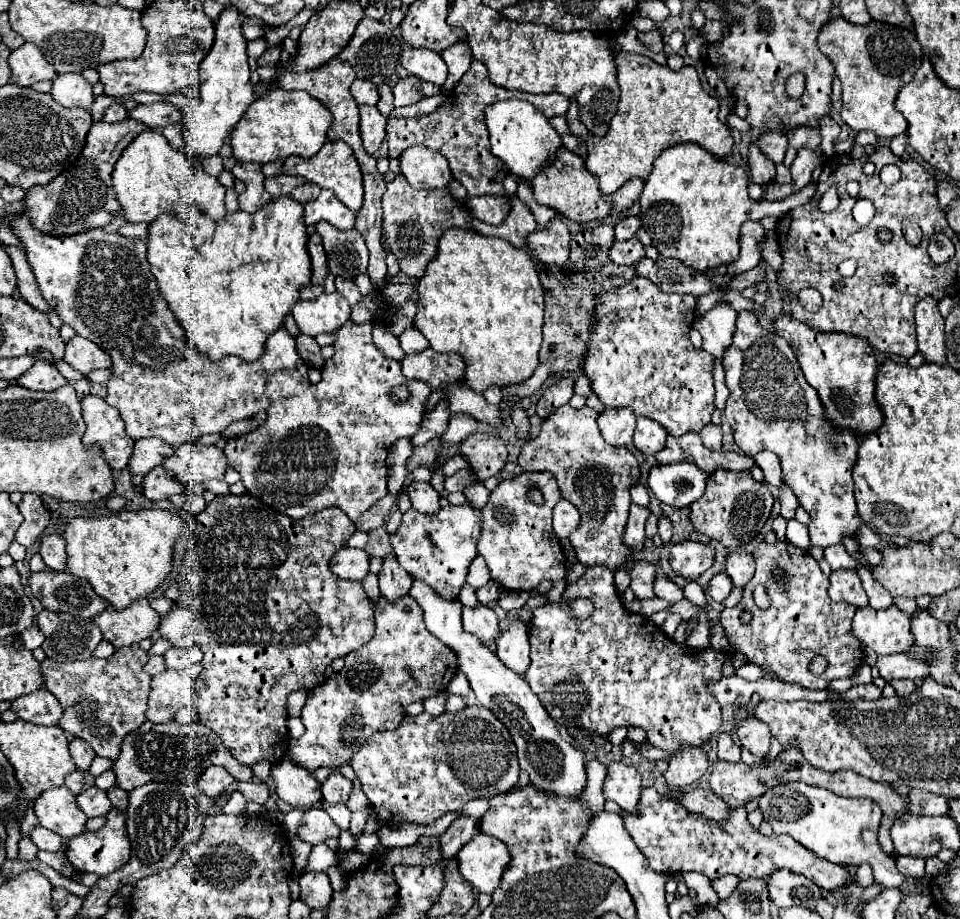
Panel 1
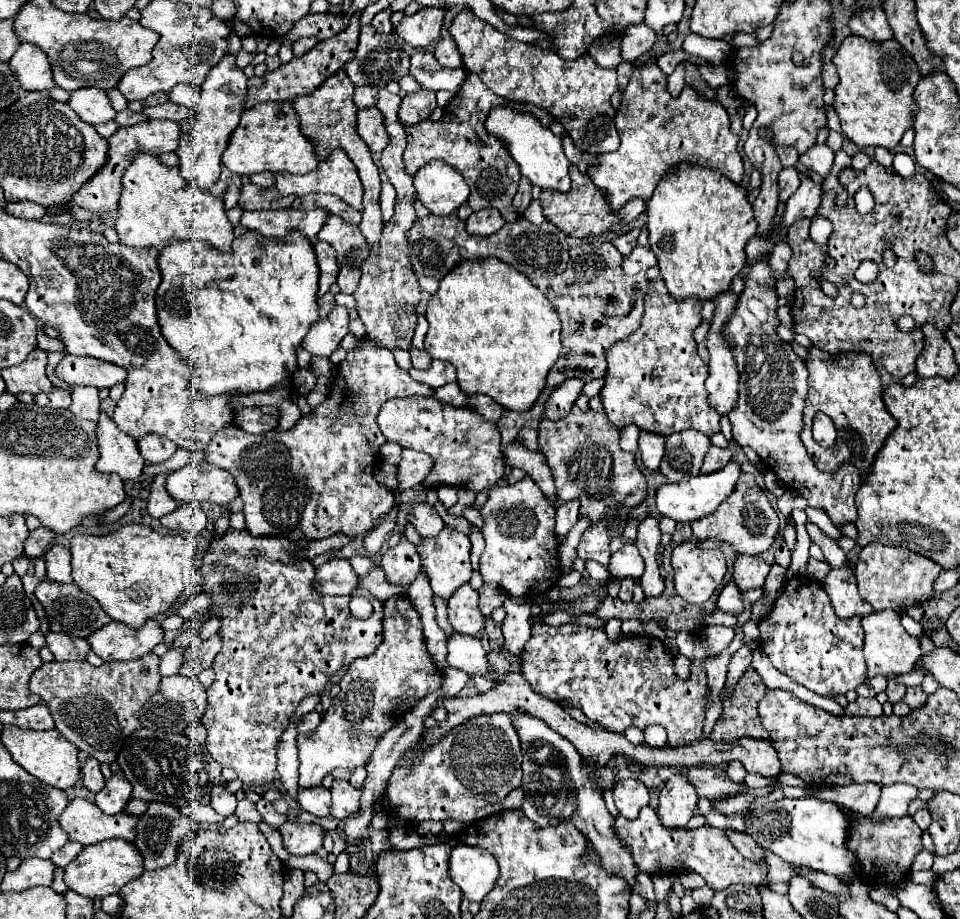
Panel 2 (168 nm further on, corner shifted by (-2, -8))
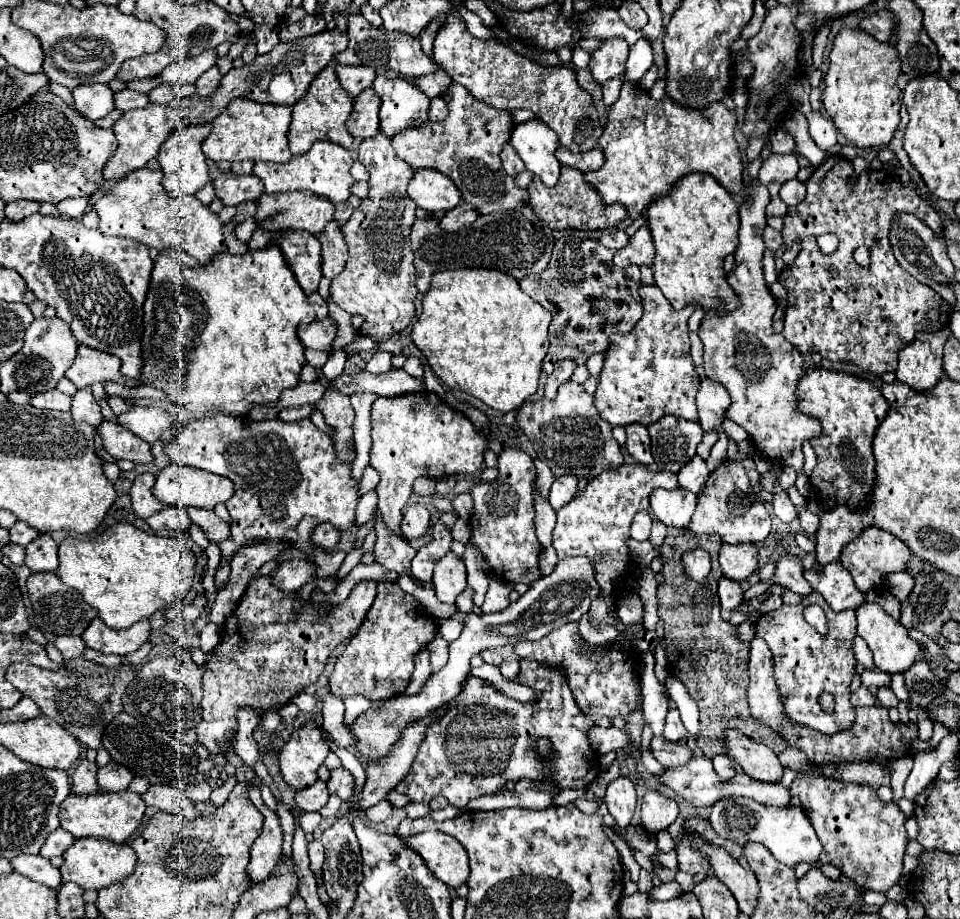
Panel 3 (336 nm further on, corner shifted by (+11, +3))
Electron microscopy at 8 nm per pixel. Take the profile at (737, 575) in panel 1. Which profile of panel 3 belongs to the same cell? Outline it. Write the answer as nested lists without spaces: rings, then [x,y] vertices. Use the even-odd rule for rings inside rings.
[[[723,544],[719,550],[719,564],[723,576],[731,580],[747,580],[757,570],[755,544]]]

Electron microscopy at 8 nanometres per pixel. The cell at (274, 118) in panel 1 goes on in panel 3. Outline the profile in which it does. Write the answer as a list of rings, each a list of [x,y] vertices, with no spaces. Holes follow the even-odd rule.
[[[233,98],[229,106],[213,120],[213,130],[203,142],[203,154],[215,162],[219,160],[265,160],[289,162],[291,150],[287,146],[287,130],[291,122],[291,108],[277,104],[259,104],[249,98]]]

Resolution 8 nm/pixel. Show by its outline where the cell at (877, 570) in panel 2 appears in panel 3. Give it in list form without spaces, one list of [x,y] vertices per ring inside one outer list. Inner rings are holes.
[[[865,528],[855,540],[851,540],[843,552],[841,552],[841,562],[843,566],[851,572],[853,580],[855,580],[855,586],[867,594],[869,590],[875,590],[875,588],[883,588],[887,586],[887,576],[891,572],[899,572],[899,570],[905,570],[909,566],[909,560],[913,556],[913,550],[901,540],[897,538],[895,534],[887,532],[887,530],[881,530],[881,528]]]

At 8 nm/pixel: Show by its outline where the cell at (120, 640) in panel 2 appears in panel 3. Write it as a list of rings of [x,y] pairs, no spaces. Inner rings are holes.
[[[95,618],[81,638],[93,650],[99,650],[103,654],[125,656],[129,652],[135,652],[149,638],[149,634],[151,634],[149,620],[139,620],[137,624],[133,624],[133,628],[113,630],[105,626],[101,618]]]

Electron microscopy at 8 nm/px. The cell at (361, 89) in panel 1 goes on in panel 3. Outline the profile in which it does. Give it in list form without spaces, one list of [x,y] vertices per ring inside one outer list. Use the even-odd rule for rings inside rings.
[[[337,64],[335,72],[337,72],[337,78],[339,78],[343,90],[349,96],[357,96],[365,88],[371,88],[371,84],[375,80],[375,68],[371,68],[371,66],[341,66],[341,64]]]

